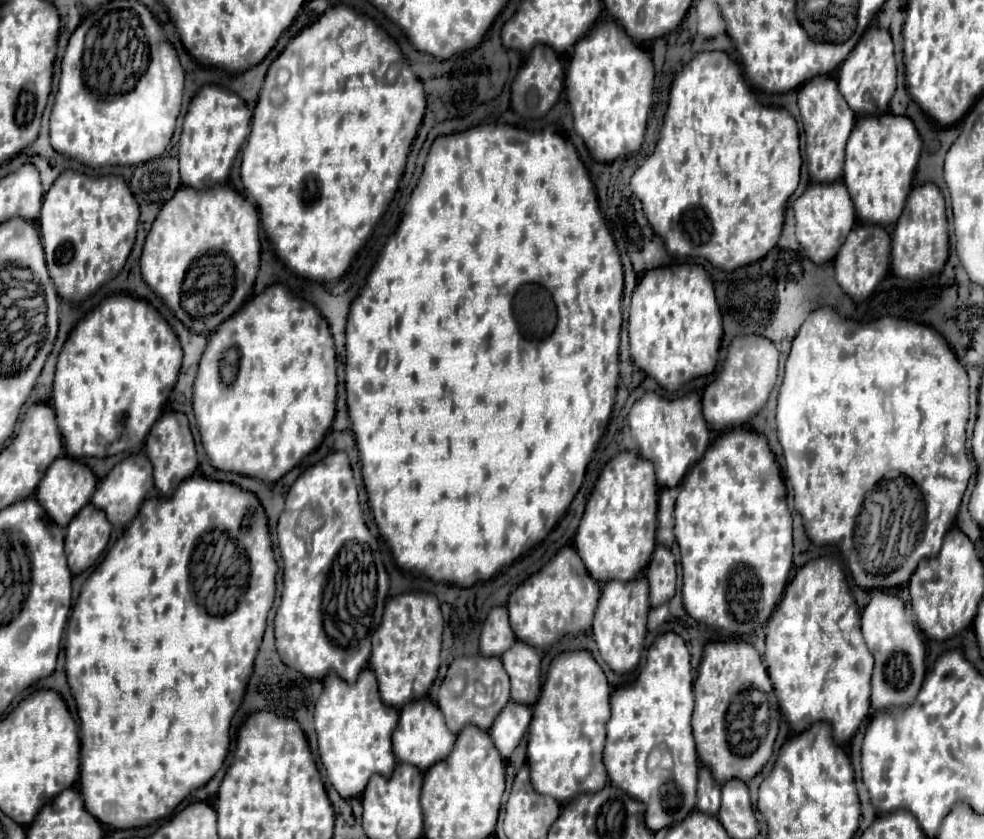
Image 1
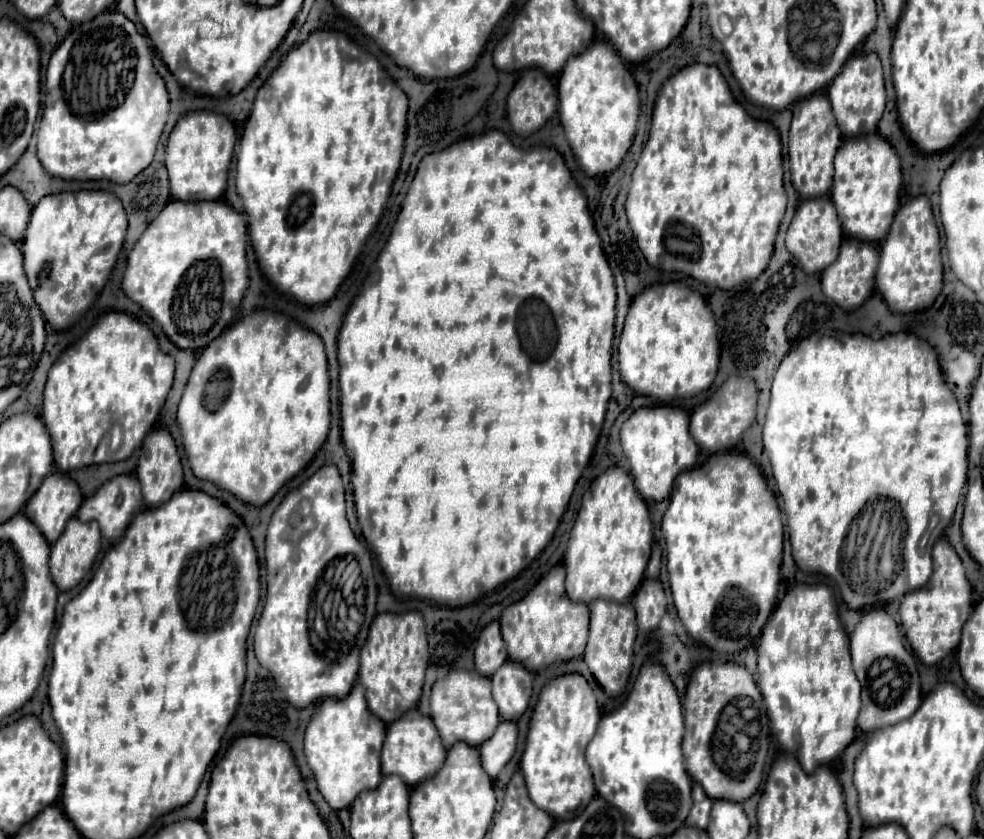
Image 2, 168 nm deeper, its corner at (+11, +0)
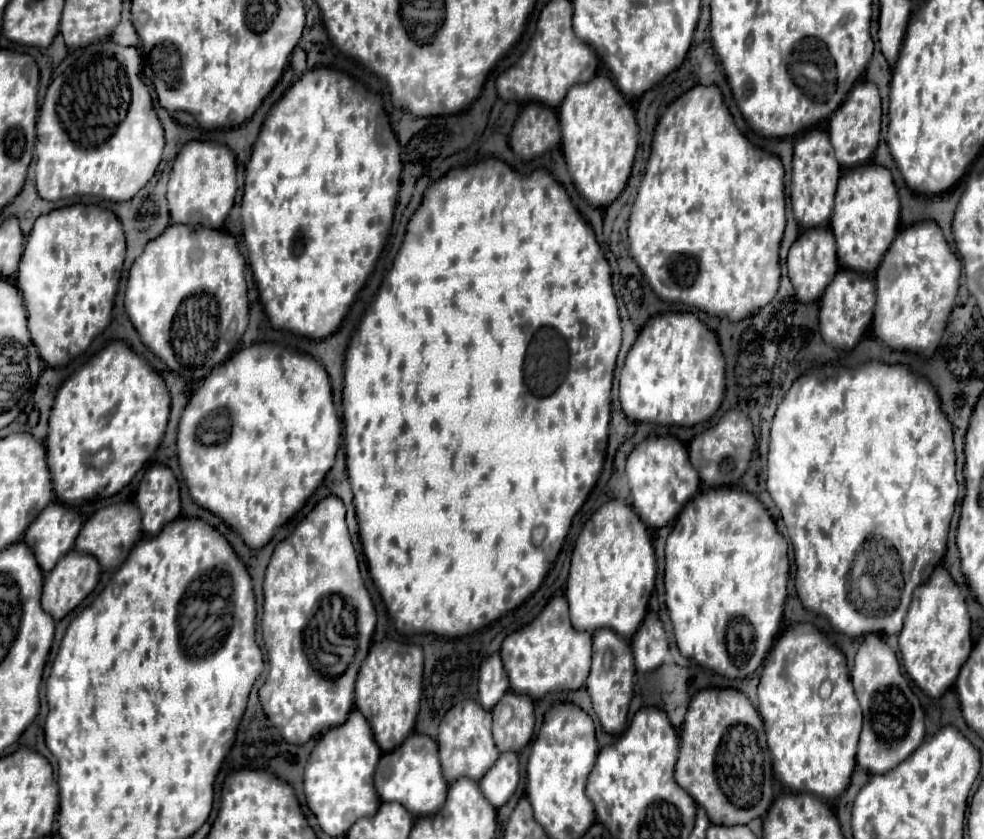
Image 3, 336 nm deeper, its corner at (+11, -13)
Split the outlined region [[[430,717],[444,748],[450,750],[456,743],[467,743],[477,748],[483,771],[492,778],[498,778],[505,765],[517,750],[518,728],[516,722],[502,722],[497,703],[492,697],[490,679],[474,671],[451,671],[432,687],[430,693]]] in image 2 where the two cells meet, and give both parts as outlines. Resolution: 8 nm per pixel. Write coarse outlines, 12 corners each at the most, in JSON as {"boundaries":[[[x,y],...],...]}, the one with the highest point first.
{"boundaries":[[[451,671],[432,687],[444,748],[482,747],[500,724],[490,679]],[[500,721],[478,748],[483,771],[498,778],[517,750],[516,722]]]}

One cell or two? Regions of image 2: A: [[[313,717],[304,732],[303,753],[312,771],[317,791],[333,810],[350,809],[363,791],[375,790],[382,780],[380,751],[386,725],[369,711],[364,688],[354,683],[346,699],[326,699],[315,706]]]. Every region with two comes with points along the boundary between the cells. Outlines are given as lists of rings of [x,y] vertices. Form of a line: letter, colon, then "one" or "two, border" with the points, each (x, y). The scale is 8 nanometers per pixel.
A: one

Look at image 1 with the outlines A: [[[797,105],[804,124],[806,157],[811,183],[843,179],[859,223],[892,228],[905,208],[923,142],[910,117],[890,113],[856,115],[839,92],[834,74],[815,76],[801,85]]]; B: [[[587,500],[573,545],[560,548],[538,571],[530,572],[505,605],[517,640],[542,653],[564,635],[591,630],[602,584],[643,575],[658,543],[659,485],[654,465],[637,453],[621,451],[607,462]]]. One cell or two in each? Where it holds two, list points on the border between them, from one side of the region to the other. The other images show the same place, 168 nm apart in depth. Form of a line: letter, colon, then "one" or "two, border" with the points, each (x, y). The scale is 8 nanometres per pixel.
A: two, border (857, 115), (844, 150), (843, 178)
B: two, border (573, 545), (585, 569), (601, 584)

